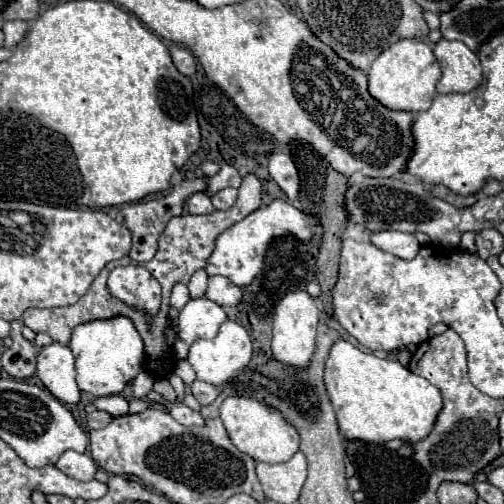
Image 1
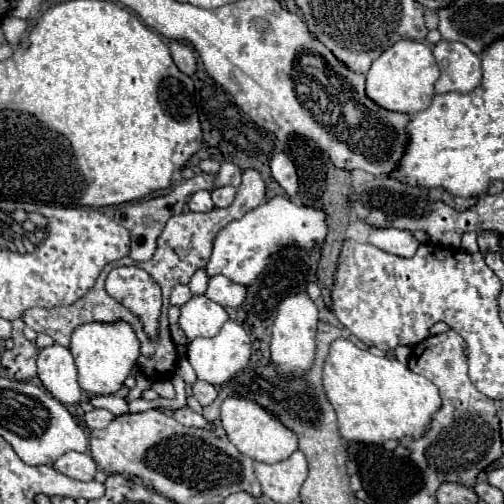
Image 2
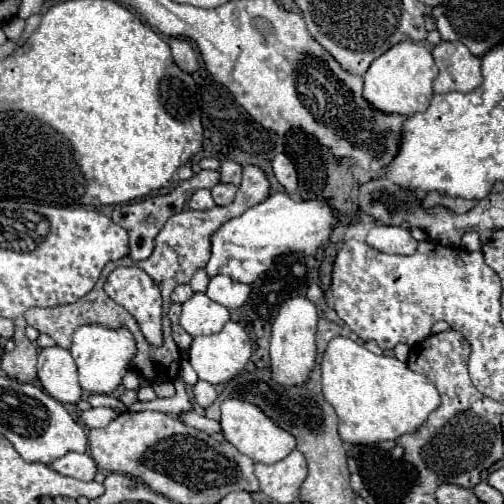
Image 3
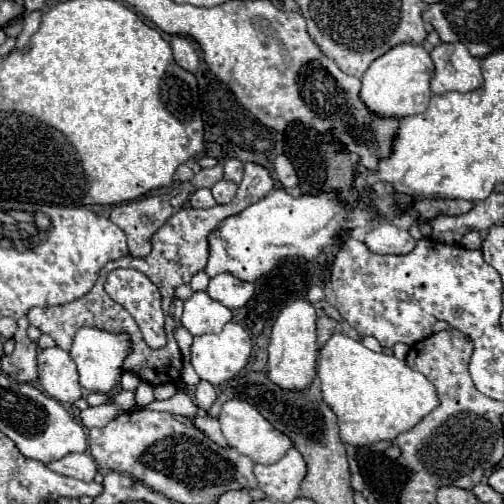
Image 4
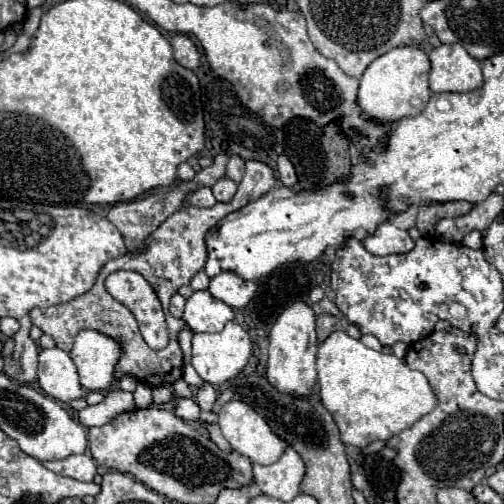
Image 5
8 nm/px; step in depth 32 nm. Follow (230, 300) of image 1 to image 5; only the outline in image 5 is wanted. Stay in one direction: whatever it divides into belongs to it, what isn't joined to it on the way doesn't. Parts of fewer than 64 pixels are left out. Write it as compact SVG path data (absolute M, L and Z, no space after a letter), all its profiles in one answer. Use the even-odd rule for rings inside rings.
M222 272L210 280L212 296L226 302L232 308L244 308L256 294L256 284L240 278L234 272Z

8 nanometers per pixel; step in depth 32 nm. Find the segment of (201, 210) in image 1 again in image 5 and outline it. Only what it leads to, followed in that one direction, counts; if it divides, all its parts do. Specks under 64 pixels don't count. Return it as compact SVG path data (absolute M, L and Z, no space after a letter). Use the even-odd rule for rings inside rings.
M198 188L198 190L194 190L192 196L190 196L190 204L192 204L192 206L208 208L208 206L216 204L216 198L212 196L212 190L210 190L210 188Z

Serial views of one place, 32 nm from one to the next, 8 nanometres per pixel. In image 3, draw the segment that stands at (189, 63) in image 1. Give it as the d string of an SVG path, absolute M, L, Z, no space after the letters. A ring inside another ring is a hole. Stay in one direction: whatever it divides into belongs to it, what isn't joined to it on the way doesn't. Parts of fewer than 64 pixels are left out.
M172 38L170 40L170 48L172 48L172 56L176 60L176 64L188 72L188 74L194 74L198 70L198 56L192 48L192 44L184 38Z

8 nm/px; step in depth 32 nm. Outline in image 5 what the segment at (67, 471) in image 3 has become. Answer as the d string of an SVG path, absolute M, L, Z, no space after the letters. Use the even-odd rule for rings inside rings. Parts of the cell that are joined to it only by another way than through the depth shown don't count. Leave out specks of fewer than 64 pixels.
M88 452L74 454L64 460L42 462L42 464L56 474L62 474L62 476L68 476L74 480L82 480L82 482L92 482L92 478L96 476L96 462Z

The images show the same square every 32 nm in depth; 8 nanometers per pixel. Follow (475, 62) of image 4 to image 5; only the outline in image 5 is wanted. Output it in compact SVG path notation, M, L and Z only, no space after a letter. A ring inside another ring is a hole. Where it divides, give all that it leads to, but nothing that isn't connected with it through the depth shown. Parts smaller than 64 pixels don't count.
M440 44L428 58L432 64L428 74L432 92L470 92L482 86L480 62L462 44Z

